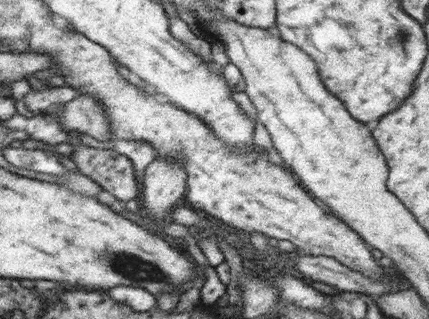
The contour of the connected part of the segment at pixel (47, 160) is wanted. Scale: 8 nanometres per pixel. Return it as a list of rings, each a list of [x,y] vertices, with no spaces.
[[[6,147],[2,154],[4,158],[18,168],[28,168],[34,172],[44,172],[44,174],[59,175],[65,173],[66,168],[58,161],[56,153],[43,149],[24,149],[23,147]]]

